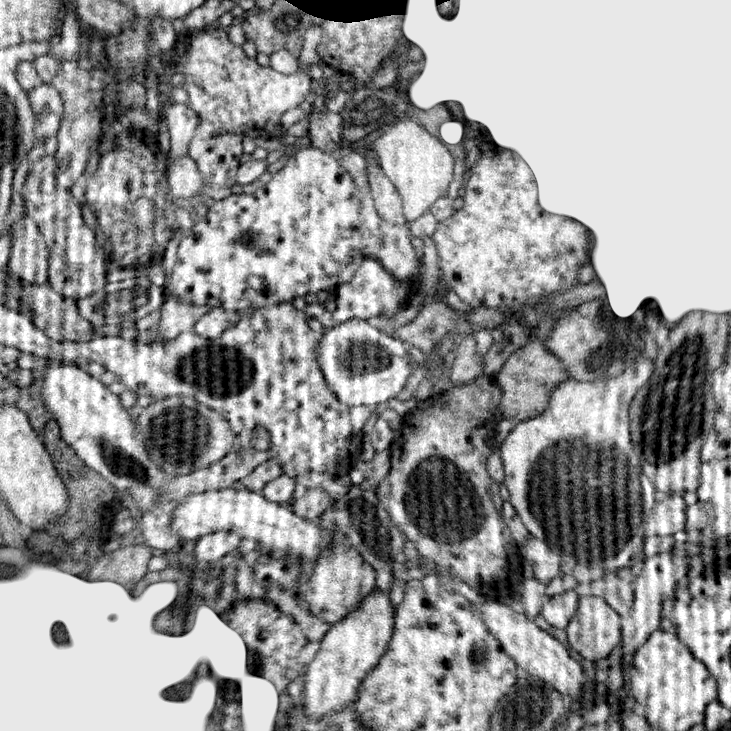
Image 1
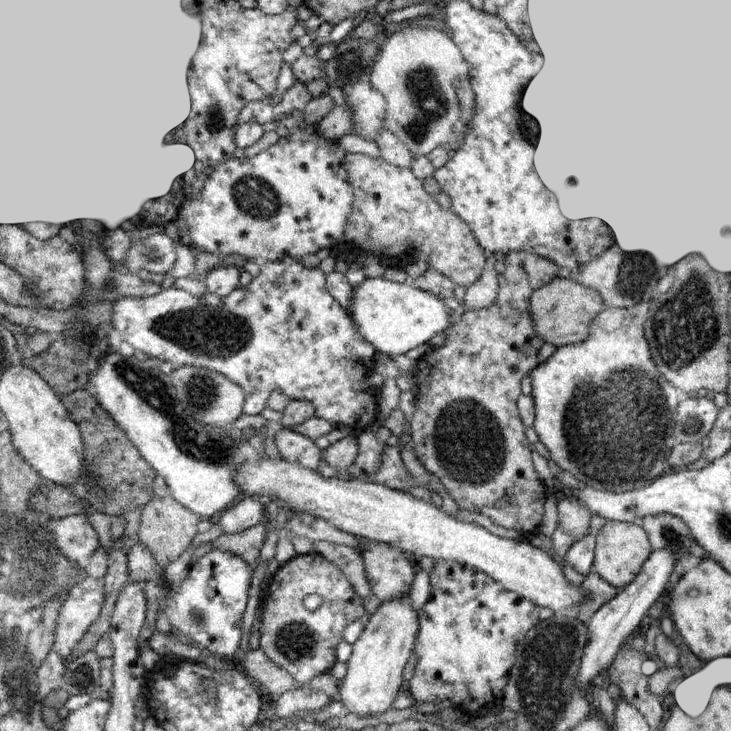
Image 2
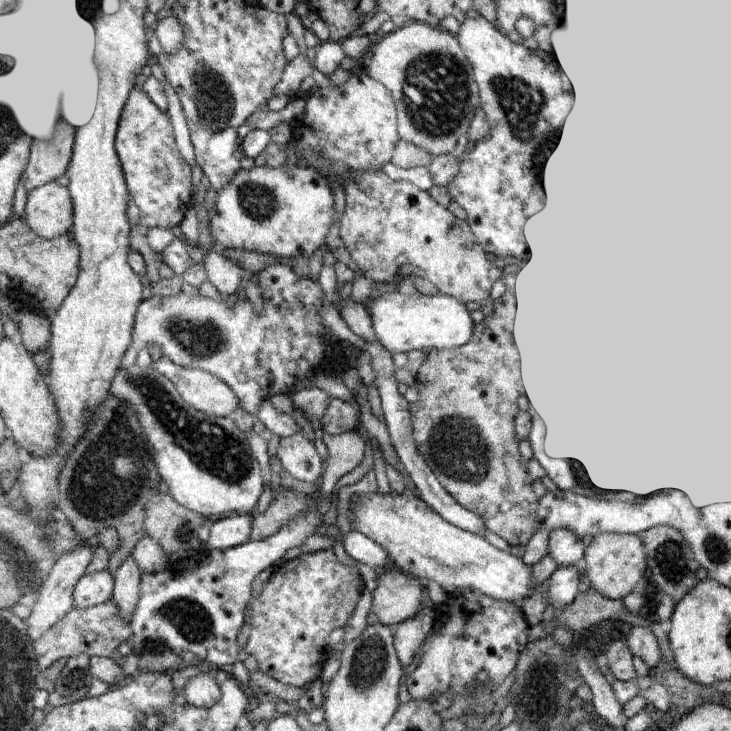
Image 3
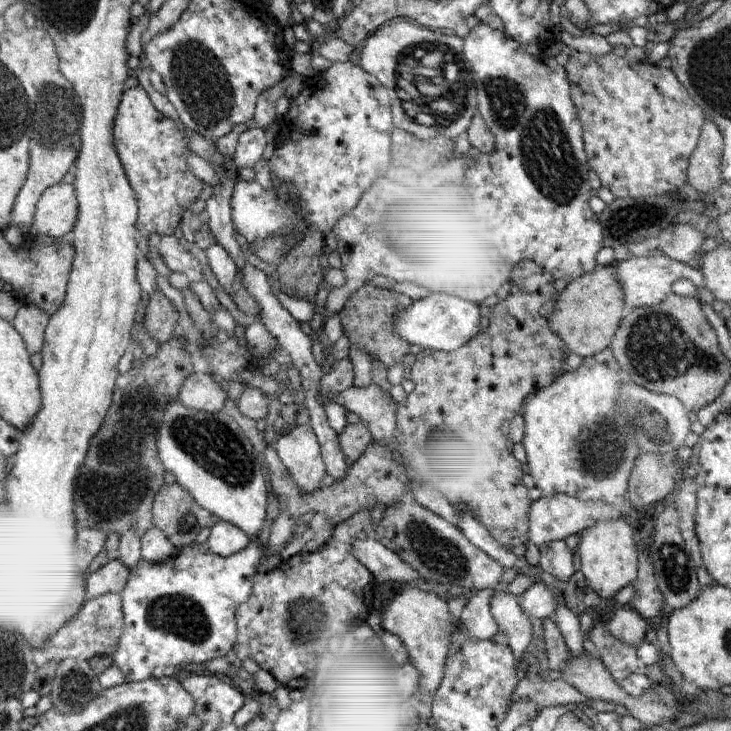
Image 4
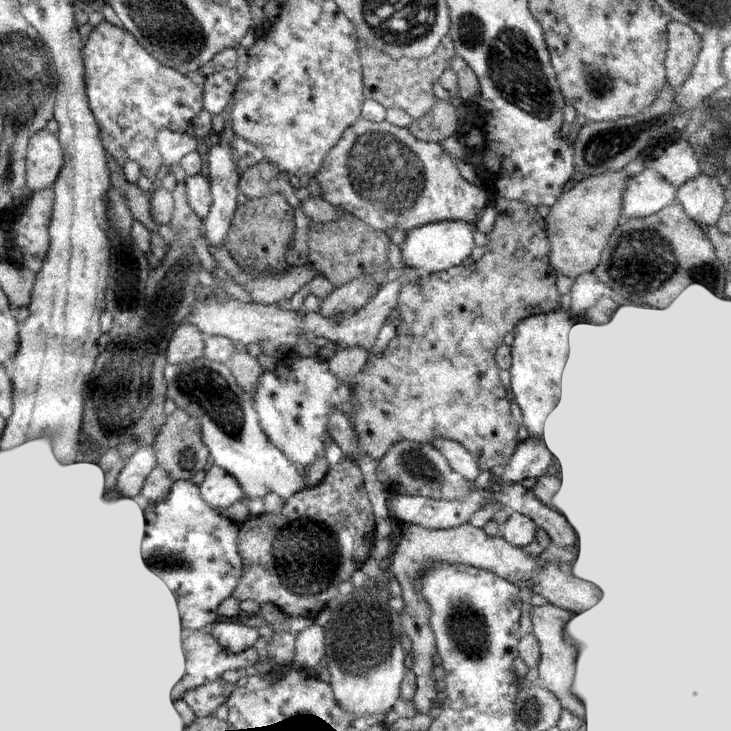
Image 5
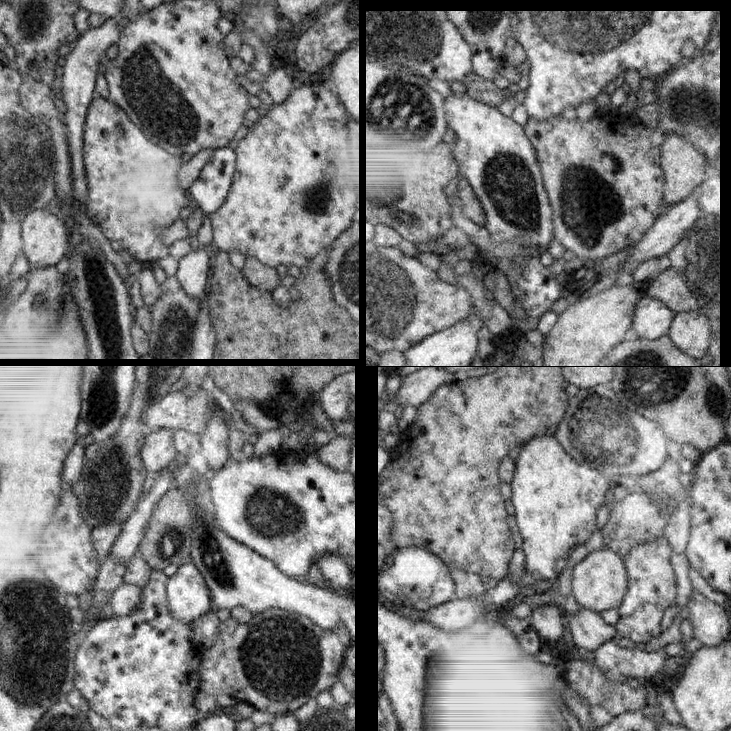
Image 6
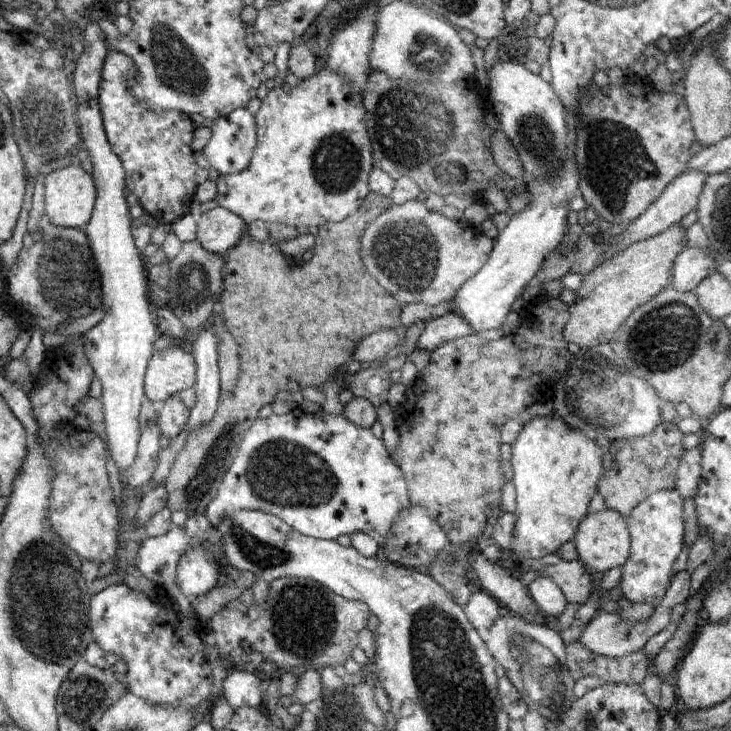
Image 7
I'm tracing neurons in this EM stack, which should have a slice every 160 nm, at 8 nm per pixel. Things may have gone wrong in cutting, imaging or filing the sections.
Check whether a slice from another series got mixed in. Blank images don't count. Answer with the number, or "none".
none

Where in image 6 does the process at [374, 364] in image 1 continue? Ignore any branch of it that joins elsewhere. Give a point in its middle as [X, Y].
[448, 354]

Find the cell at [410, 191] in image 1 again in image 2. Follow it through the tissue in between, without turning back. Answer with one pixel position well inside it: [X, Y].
[418, 71]

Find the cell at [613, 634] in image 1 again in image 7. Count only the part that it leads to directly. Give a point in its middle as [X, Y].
[602, 540]

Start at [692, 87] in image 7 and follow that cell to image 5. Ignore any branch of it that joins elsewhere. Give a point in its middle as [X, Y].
[685, 46]

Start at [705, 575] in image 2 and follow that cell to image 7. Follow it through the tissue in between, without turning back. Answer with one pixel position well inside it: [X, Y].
[709, 674]

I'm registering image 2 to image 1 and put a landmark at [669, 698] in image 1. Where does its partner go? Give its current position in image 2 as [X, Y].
[708, 617]

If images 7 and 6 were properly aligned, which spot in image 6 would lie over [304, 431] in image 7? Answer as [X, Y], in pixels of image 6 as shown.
[280, 470]

